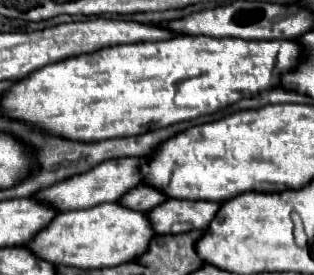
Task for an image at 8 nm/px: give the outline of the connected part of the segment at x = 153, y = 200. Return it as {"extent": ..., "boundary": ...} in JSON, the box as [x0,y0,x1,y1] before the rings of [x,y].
{"extent":[121,186,167,212],"boundary":[[[135,186],[133,190],[129,190],[127,194],[121,196],[121,206],[131,208],[131,210],[143,210],[149,212],[151,208],[159,206],[161,202],[165,202],[167,198],[161,192],[155,192],[153,188],[147,186]]]}

